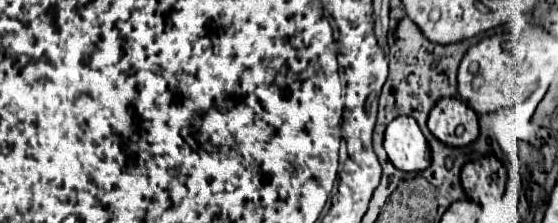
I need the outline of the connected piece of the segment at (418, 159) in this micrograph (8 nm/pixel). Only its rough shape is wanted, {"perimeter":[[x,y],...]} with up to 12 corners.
{"perimeter":[[396,117],[384,149],[400,171],[422,171],[432,151],[416,119]]}

